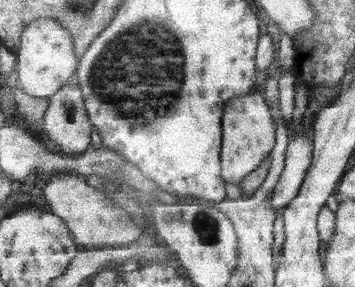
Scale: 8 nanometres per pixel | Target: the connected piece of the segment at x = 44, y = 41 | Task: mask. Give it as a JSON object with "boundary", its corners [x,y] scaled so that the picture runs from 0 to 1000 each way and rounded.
{"boundary":[[[99,66],[62,118],[62,157],[48,192],[48,268],[54,300],[104,345],[144,341],[189,293],[208,286],[223,209],[211,178],[206,122],[158,66]]]}

